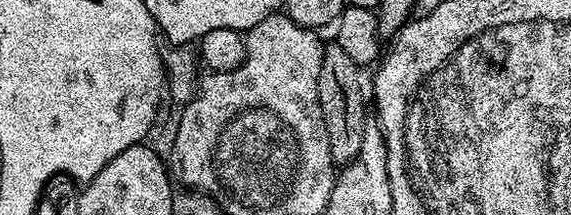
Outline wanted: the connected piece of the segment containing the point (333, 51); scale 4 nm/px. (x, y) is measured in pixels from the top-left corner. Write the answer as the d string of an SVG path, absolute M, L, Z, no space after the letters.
M330 44L323 49L320 80L316 80L316 96L320 100L320 112L328 132L330 155L336 164L352 161L356 152L360 152L360 143L364 141L364 128L368 121L368 94L362 91L362 74L363 67L358 66L356 60L344 52L344 48Z

